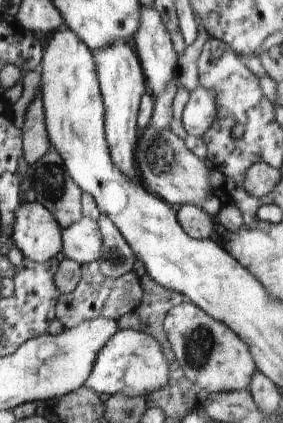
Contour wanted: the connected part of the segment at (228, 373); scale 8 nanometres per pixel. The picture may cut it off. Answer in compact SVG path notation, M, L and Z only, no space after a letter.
M192 302L173 306L163 320L163 329L176 362L186 378L208 393L248 390L256 365L249 346L223 322L209 317Z

